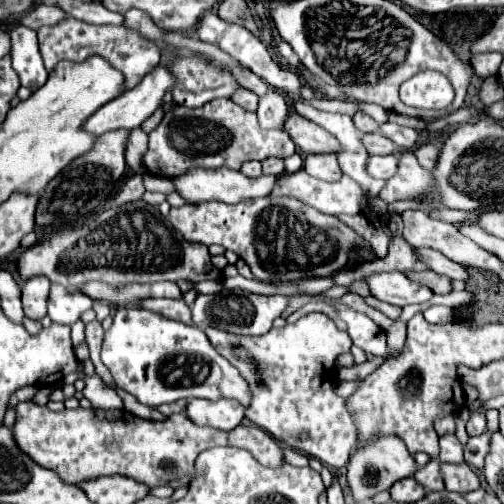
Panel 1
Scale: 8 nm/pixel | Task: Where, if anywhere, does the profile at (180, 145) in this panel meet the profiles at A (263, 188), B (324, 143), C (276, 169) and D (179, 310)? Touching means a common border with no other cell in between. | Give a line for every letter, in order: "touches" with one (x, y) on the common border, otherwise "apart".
A: touches (206, 168)
B: touches (291, 139)
C: touches (273, 156)
D: apart

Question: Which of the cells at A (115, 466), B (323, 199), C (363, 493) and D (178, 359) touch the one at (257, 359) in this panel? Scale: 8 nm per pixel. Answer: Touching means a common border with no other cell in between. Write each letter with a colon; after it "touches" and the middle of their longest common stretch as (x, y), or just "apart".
A: touches (266, 431)
B: apart
C: touches (349, 457)
D: touches (230, 364)

